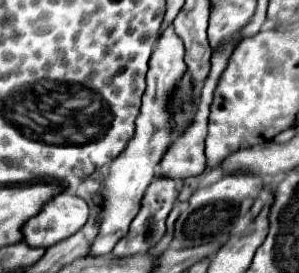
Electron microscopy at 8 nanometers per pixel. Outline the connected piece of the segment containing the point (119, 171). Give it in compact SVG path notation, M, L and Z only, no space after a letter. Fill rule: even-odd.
M169 25L161 37L157 39L157 45L153 49L153 55L149 59L149 71L147 71L147 89L143 93L143 105L141 115L135 121L135 135L127 149L109 165L109 175L105 177L101 189L99 189L99 205L101 211L97 215L99 219L99 233L95 243L89 249L89 255L107 255L113 251L117 241L127 235L131 219L139 213L141 199L145 189L155 177L159 159L165 155L169 143L173 141L175 133L171 131L171 115L167 115L167 99L171 97L171 91L175 83L183 77L183 71L187 71L183 63L183 41L173 31L173 25Z

